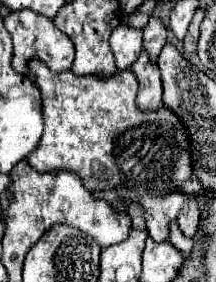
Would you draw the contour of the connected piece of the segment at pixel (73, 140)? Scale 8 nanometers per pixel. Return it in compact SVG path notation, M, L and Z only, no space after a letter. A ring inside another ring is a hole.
M31 59L27 65L41 91L43 119L45 119L45 129L39 147L33 149L33 153L29 153L27 157L29 165L35 171L47 173L57 169L67 169L77 173L89 191L107 191L113 189L115 185L125 185L137 195L147 195L147 193L169 195L175 193L185 181L193 179L185 127L177 119L177 115L171 113L167 107L149 113L137 109L135 103L137 79L131 69L119 71L109 79L99 79L93 75L77 77L71 71L53 73L43 61L37 59ZM145 143L153 143L147 153L145 153Z

